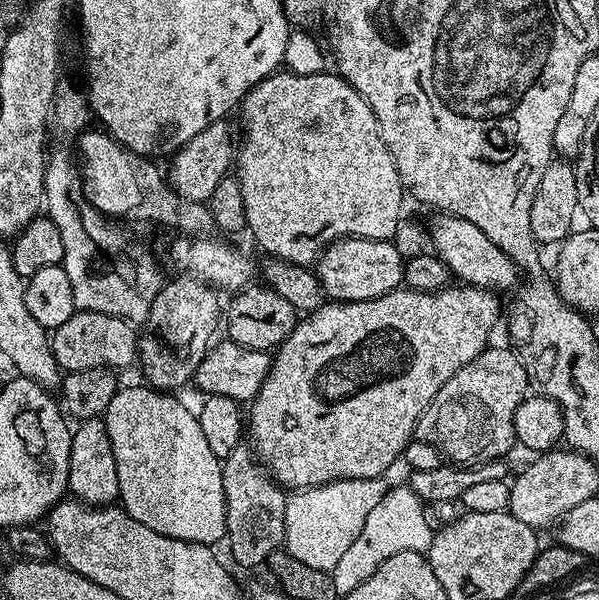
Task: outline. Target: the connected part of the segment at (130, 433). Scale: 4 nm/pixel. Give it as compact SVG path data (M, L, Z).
M123 385L112 396L104 421L108 440L112 440L112 456L116 456L116 476L120 476L118 496L121 509L140 520L144 528L172 536L176 540L195 542L213 547L226 536L226 501L222 483L222 463L208 448L204 431L200 429L198 415L170 392L155 390L149 385Z

